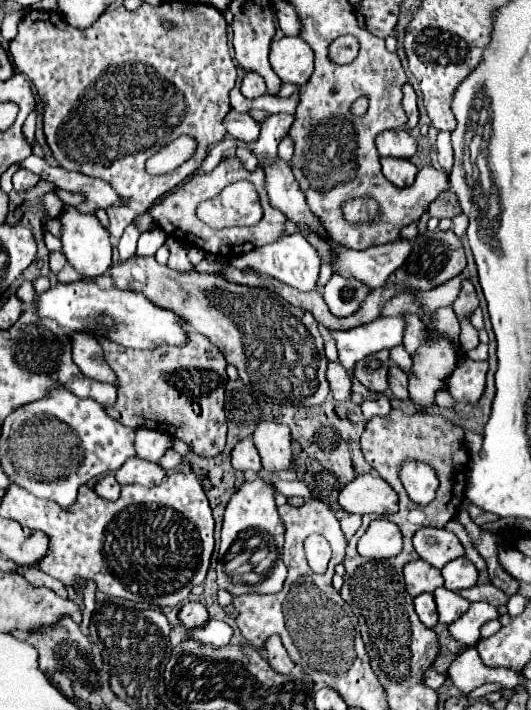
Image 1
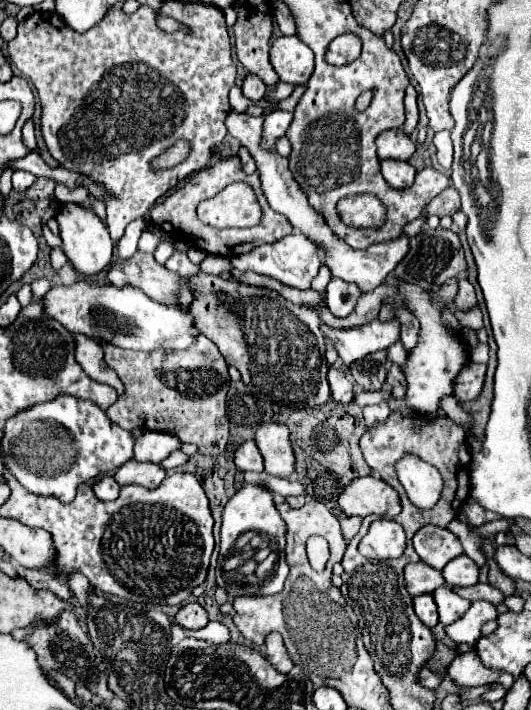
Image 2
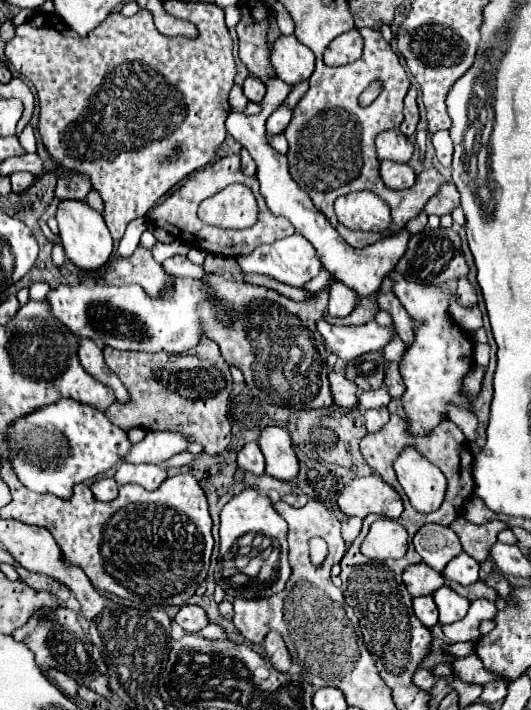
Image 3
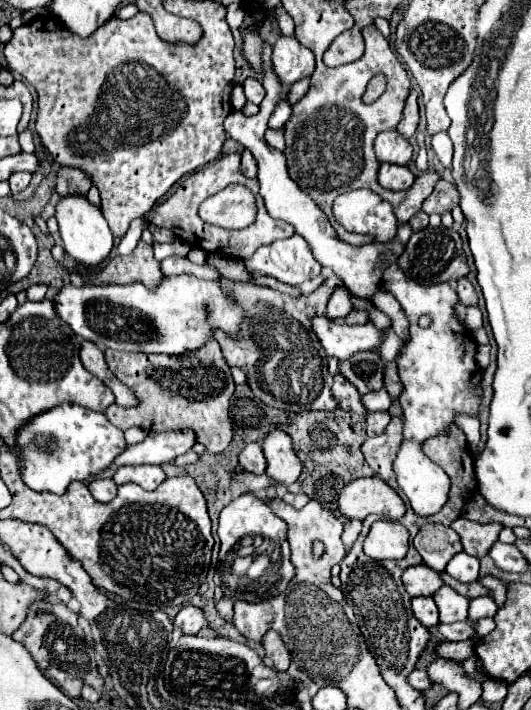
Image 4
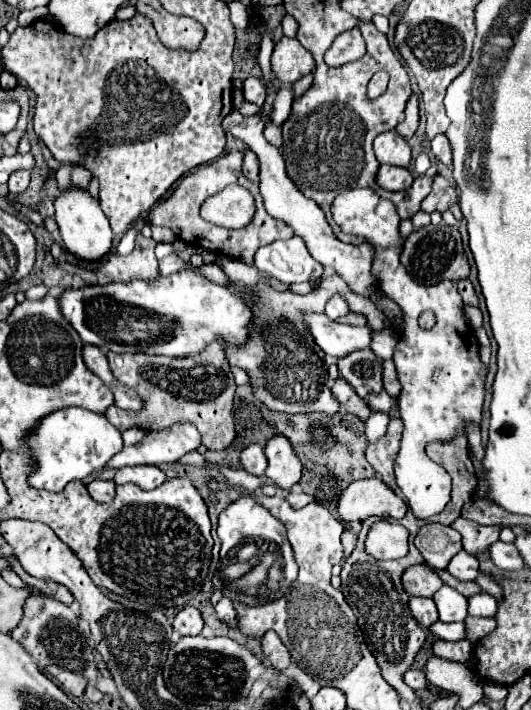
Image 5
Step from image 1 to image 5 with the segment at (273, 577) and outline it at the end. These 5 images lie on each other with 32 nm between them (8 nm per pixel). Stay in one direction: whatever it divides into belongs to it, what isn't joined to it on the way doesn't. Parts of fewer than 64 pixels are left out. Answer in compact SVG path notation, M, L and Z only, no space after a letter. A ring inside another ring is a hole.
M244 496L244 498L238 498L236 502L232 502L218 519L218 538L221 542L220 558L225 559L228 552L240 544L244 544L246 540L254 540L254 538L260 538L260 540L268 540L268 542L276 542L278 544L280 553L284 559L284 567L282 568L283 580L288 584L286 588L290 588L291 583L296 580L298 575L298 566L294 560L292 547L284 532L284 524L280 524L280 520L276 520L264 506L260 506L254 498L250 496Z

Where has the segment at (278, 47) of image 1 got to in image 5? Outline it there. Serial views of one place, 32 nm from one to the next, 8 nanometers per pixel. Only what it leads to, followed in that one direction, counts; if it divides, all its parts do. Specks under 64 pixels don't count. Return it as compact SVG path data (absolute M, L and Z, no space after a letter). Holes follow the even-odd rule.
M282 36L272 52L272 72L282 86L294 84L298 78L314 70L312 54L294 38Z

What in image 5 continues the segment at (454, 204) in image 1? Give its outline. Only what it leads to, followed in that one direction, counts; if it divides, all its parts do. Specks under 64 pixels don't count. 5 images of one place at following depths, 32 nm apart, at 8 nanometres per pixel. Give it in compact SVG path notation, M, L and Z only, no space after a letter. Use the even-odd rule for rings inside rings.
M436 174L436 176L434 176L434 182L432 182L432 192L430 192L430 196L422 202L422 210L428 212L428 214L432 214L434 210L444 212L444 210L448 210L452 204L456 204L456 202L458 202L456 190L450 186L450 182L448 182L444 176Z

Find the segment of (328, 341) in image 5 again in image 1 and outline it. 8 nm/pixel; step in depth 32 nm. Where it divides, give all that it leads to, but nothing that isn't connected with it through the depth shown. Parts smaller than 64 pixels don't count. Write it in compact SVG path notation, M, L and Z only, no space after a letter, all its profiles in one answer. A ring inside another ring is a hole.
M396 316L396 318L376 318L374 322L362 324L352 330L334 330L330 332L330 336L336 340L342 366L348 372L352 372L352 364L356 364L356 360L372 352L402 344L402 332L404 320L402 316Z

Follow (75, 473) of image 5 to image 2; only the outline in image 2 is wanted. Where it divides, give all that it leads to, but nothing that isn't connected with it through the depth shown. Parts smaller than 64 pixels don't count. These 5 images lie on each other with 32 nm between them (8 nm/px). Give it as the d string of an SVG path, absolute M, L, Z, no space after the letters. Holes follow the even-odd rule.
M58 396L48 404L36 404L36 408L20 412L20 416L8 420L2 438L4 464L16 476L16 480L30 492L38 496L56 496L60 502L72 500L72 496L76 496L78 484L124 464L132 456L132 446L134 440L128 430L120 428L118 424L112 424L108 416L100 408L96 408L96 404L86 400L76 400L74 396Z

